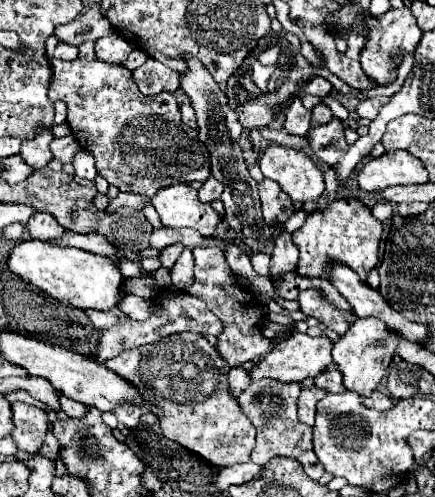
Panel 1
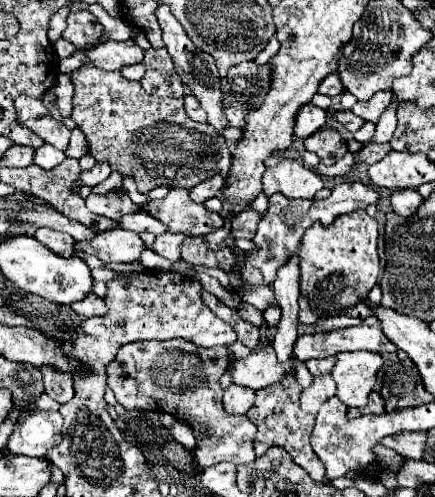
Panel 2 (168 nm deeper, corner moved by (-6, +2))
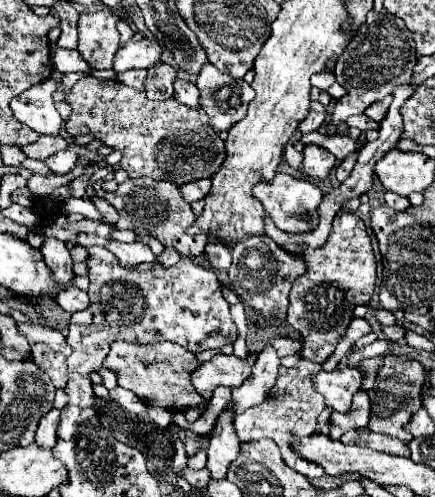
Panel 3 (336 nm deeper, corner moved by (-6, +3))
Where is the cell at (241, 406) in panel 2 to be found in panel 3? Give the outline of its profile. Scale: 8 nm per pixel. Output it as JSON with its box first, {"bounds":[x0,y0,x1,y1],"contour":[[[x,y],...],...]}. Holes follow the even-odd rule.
{"bounds":[208,412,240,480],"contour":[[[226,412],[220,416],[218,426],[212,430],[210,446],[208,446],[208,464],[212,480],[224,480],[226,470],[230,462],[240,452],[240,440],[236,436],[234,424],[232,424],[232,412]]]}

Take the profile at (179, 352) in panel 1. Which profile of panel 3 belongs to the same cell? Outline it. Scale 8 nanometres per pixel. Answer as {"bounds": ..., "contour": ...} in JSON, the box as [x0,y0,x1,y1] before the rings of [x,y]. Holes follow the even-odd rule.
{"bounds":[104,342,206,410],"contour":[[[114,342],[104,360],[104,366],[112,370],[118,378],[118,386],[134,392],[146,406],[160,406],[166,410],[186,410],[190,406],[206,404],[202,396],[198,396],[196,388],[190,382],[190,372],[198,366],[198,360],[186,348],[172,342],[156,342],[156,344],[128,344]]]}

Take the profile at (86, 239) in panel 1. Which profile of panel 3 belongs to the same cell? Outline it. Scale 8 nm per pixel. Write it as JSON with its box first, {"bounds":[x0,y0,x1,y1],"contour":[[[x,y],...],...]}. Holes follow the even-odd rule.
{"bounds":[106,240,156,268],"contour":[[[112,240],[106,246],[122,264],[122,268],[134,268],[138,264],[146,264],[146,262],[156,262],[154,252],[142,244],[142,242],[132,242],[132,244],[124,244],[124,242],[116,242]]]}

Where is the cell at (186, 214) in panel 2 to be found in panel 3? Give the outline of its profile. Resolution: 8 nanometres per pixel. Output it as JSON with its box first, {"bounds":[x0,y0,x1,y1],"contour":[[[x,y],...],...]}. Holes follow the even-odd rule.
{"bounds":[102,178,208,258],"contour":[[[128,178],[126,182],[122,182],[118,186],[118,190],[112,194],[106,194],[102,190],[102,198],[106,198],[112,206],[116,206],[120,218],[114,224],[116,230],[132,230],[136,234],[148,234],[154,236],[156,240],[160,240],[166,248],[172,246],[174,250],[178,250],[182,256],[188,258],[198,258],[204,252],[204,246],[208,244],[206,234],[196,234],[196,236],[188,236],[186,228],[190,228],[196,220],[194,212],[190,210],[190,204],[180,196],[180,190],[176,184],[170,184],[166,180],[158,182],[158,180],[150,180],[150,178],[138,178],[132,180]]]}

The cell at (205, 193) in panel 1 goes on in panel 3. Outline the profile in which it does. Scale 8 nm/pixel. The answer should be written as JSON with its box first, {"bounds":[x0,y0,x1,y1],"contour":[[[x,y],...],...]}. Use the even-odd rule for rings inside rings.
{"bounds":[180,178,210,202],"contour":[[[202,178],[202,180],[196,180],[196,182],[190,182],[190,184],[184,184],[180,186],[180,194],[186,202],[196,202],[196,200],[202,200],[206,194],[210,192],[210,180],[208,178]]]}

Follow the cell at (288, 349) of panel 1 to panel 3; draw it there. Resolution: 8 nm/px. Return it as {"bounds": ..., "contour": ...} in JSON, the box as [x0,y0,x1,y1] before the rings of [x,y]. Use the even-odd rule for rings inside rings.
{"bounds":[190,354,256,400],"contour":[[[216,354],[210,362],[200,364],[192,374],[190,380],[194,384],[194,388],[198,390],[198,394],[206,400],[212,398],[212,392],[218,386],[228,386],[228,388],[236,388],[238,384],[242,384],[242,380],[246,380],[246,376],[250,376],[250,370],[254,366],[256,356],[248,356],[244,360],[232,356],[222,356]]]}

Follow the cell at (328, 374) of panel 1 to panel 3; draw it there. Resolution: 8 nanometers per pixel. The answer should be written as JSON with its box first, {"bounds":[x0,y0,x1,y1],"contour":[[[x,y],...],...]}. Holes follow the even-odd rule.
{"bounds":[286,212,376,364],"contour":[[[340,212],[332,222],[328,242],[322,248],[312,250],[312,254],[304,254],[304,262],[308,270],[290,290],[286,320],[304,342],[302,356],[310,362],[322,364],[344,336],[354,318],[354,308],[368,304],[374,294],[376,260],[364,222],[354,218],[350,212]]]}

